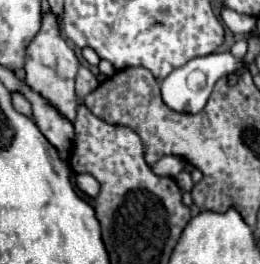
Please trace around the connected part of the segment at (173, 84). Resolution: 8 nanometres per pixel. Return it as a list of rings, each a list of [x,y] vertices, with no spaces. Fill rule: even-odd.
[[[229,52],[225,54],[209,54],[209,56],[201,56],[201,58],[193,58],[191,62],[187,62],[185,66],[181,66],[179,70],[173,70],[167,78],[161,80],[161,98],[163,102],[175,110],[175,112],[183,112],[183,114],[197,114],[199,110],[203,110],[203,106],[207,104],[207,98],[215,86],[215,82],[223,76],[227,76],[229,72],[237,70],[241,64],[241,60],[233,58]]]

